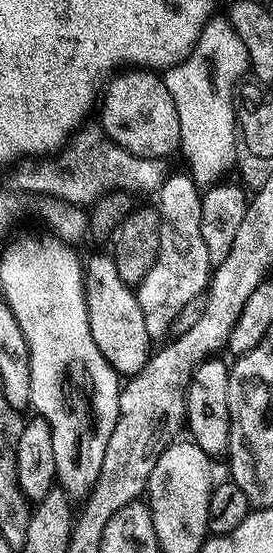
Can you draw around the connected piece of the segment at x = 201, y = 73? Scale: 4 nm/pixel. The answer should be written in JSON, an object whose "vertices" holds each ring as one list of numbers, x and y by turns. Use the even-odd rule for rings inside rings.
{"vertices":[[209,18,188,57,168,68,163,75,167,93,171,93,171,101,175,101,179,113,179,151,185,154,185,163,189,166,186,167,187,174,201,189,212,187,228,167,234,166,239,144,237,114,233,112,233,86,244,71,246,74,250,70,247,45,239,41,228,18,217,18]]}

